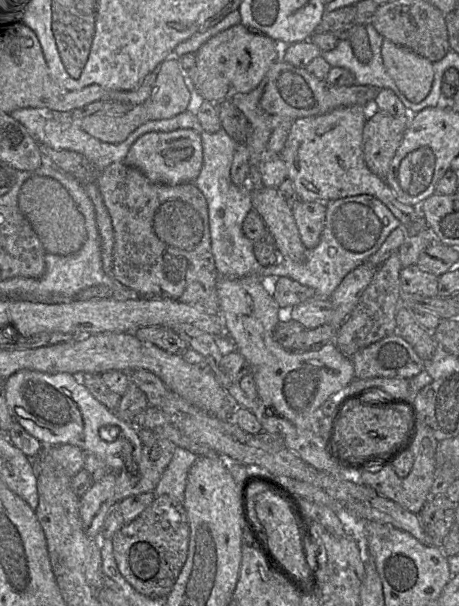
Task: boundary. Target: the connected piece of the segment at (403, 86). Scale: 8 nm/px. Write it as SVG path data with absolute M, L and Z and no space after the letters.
M385 38L381 53L384 67L400 92L412 103L422 102L432 88L433 63Z

